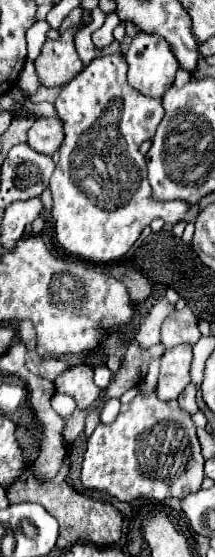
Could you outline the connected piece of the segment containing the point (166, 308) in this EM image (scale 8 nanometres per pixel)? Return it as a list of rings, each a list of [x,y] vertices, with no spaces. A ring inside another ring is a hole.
[[[166,298],[158,300],[158,302],[150,308],[150,312],[148,312],[148,316],[144,318],[144,322],[142,322],[140,330],[138,330],[138,336],[136,336],[136,340],[142,344],[142,348],[150,348],[150,346],[154,346],[154,344],[160,344],[160,326],[162,326],[164,318],[166,318],[172,310],[174,310],[174,304],[170,304]]]

